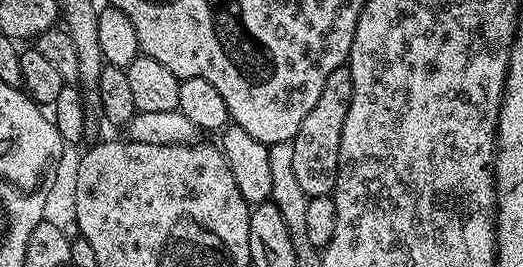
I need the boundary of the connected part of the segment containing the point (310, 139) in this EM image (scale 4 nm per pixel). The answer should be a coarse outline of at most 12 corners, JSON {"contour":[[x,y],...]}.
{"contour":[[334,69],[292,138],[294,177],[309,199],[332,195],[354,93]]}

